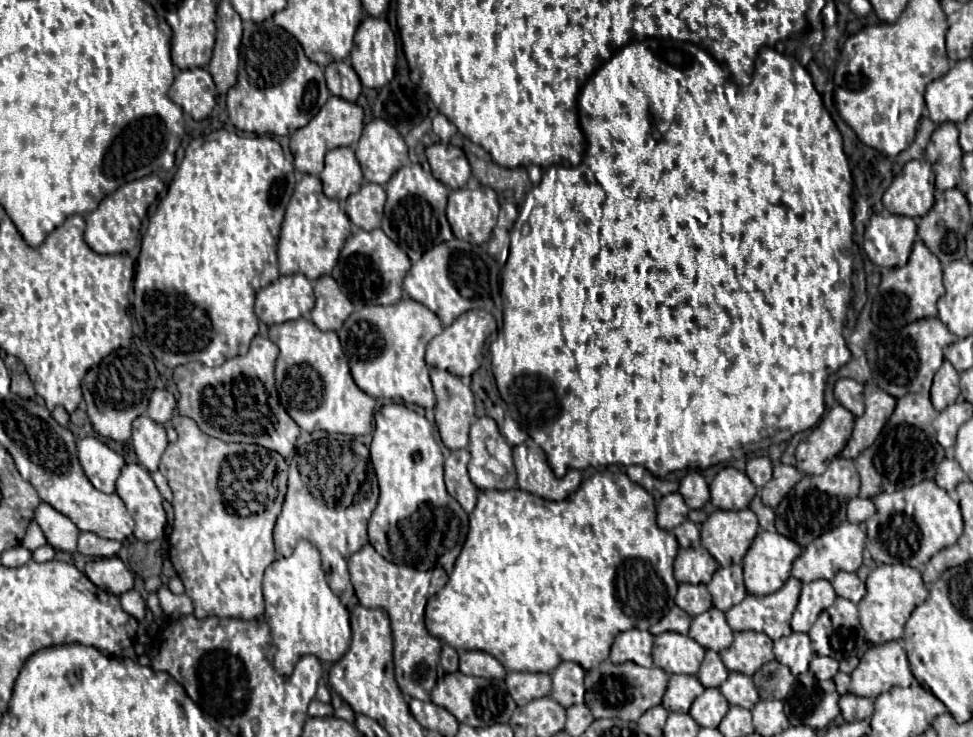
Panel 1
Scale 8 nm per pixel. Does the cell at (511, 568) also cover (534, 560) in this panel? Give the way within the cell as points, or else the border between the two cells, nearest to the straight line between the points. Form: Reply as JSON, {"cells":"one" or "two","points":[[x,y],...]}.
{"cells":"one","points":[[532,562]]}

